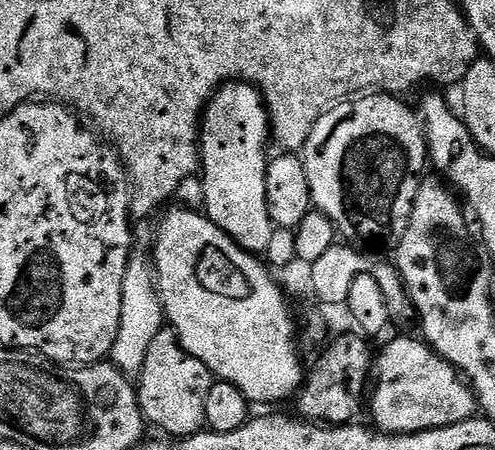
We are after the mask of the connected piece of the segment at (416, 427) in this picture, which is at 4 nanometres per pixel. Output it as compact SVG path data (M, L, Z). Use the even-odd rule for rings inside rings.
M396 338L375 355L370 371L371 425L381 434L417 434L477 417L476 393L460 371L438 357L427 342L416 338Z

